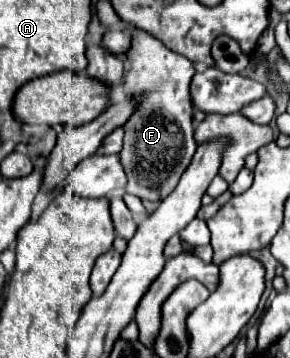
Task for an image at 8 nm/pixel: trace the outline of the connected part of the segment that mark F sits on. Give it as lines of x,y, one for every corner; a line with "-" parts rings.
135,27
127,29
131,37
135,37
135,45
127,53
131,69
125,75
123,91
127,97
141,97
141,105
125,125
125,143
119,153
129,177
125,191
141,199
163,201
179,183
179,177
191,163
197,149
193,105
189,95
195,67
187,57
167,49
149,33

